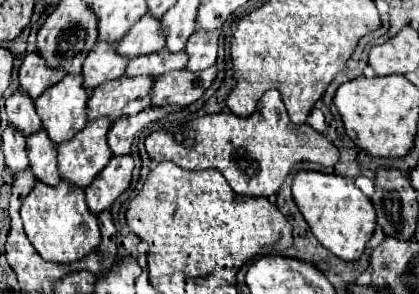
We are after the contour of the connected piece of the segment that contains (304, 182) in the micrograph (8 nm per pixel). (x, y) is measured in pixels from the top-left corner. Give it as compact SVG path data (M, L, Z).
M298 172L294 176L292 194L312 234L324 248L344 262L356 262L362 256L366 242L376 230L376 214L372 202L356 188L350 178L322 172Z

